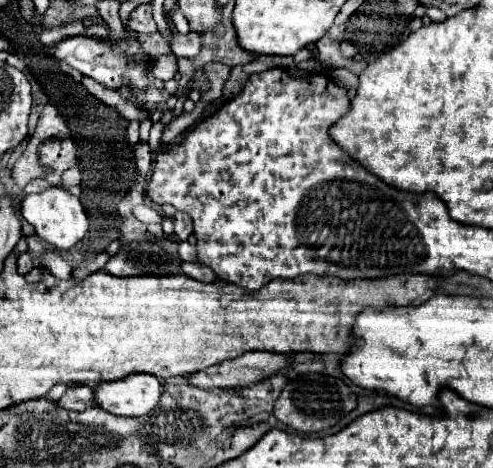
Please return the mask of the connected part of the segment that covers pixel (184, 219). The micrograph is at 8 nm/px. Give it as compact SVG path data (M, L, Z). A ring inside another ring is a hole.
M177 211L174 215L174 233L181 241L186 241L193 232L191 218L182 211Z

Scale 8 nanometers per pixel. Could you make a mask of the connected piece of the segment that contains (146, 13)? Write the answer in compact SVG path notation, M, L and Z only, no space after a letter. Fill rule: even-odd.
M151 3L139 5L131 13L131 21L129 21L127 29L133 29L137 33L155 33L157 25L155 25L155 19L153 19L153 5Z

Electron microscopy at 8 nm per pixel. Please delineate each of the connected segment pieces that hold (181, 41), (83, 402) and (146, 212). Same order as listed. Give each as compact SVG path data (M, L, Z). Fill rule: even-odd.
M175 33L173 35L173 53L177 57L187 57L187 59L193 59L201 53L203 45L201 45L201 37L199 33L187 33L187 35L181 35L181 33Z
M73 385L57 401L57 405L63 407L63 409L71 409L71 411L85 411L87 407L93 407L95 405L93 387L89 387L89 385Z
M145 203L137 205L137 207L133 209L133 215L135 215L141 223L145 223L145 225L149 225L149 223L161 223L161 221L163 221L161 213L157 213L157 209L153 209L153 207L145 205Z

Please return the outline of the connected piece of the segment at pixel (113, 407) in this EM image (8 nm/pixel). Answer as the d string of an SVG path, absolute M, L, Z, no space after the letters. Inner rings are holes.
M145 373L95 385L97 405L113 415L125 417L147 415L159 403L161 391L161 381L155 375Z

